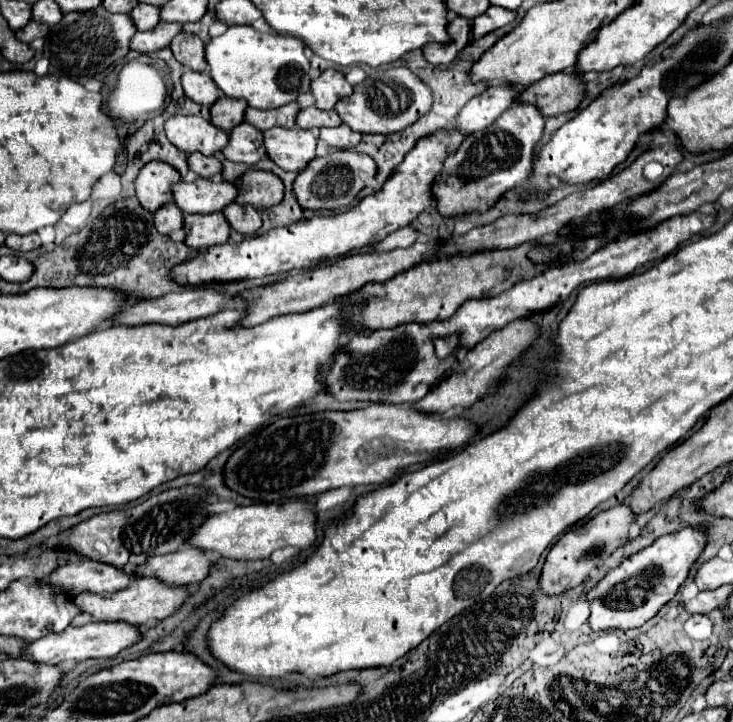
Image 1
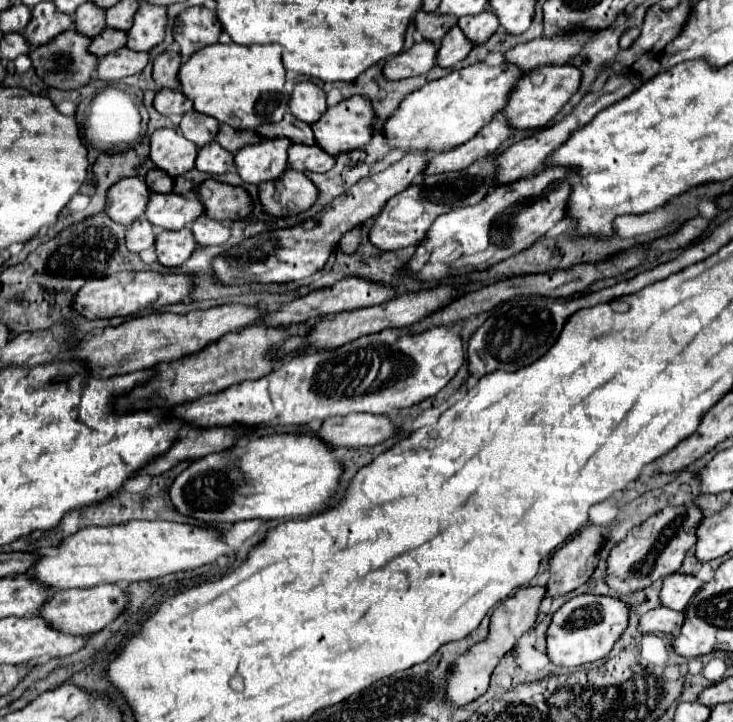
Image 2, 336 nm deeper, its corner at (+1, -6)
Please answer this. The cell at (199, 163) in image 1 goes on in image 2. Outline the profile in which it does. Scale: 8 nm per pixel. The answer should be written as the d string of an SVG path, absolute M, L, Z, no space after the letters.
M154 168L154 170L150 170L150 172L146 174L146 184L148 184L150 190L154 190L154 192L172 192L172 188L174 188L174 178L172 178L170 174L166 174L164 170Z

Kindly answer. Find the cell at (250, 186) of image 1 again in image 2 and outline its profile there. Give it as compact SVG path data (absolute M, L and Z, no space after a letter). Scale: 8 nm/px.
M208 178L198 186L196 192L200 194L200 200L206 206L206 214L220 222L242 220L254 210L254 200L242 186L230 186Z

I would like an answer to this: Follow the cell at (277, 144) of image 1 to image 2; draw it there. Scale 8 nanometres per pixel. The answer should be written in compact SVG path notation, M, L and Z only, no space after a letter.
M288 138L262 140L260 144L244 146L234 156L240 178L248 184L262 184L262 182L278 180L288 168L290 146L292 142Z

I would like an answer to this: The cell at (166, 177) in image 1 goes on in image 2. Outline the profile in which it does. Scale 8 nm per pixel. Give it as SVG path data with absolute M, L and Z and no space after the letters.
M122 178L108 192L106 214L114 218L114 222L130 226L136 218L146 212L148 200L150 188L144 178Z

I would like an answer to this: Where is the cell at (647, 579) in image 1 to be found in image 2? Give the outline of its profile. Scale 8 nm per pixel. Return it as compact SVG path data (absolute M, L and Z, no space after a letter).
M582 594L570 598L552 618L552 624L546 632L548 642L548 658L556 666L580 666L604 658L622 632L628 628L630 618L630 604L616 596L596 596L596 594Z

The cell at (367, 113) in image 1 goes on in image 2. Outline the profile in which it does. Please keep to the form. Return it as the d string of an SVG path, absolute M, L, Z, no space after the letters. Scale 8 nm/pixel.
M350 96L346 100L342 100L336 106L330 106L326 110L326 114L322 114L322 118L318 122L312 124L314 130L314 138L316 144L326 150L332 156L338 156L342 152L350 152L356 148L362 148L364 144L370 142L372 132L374 132L374 122L376 122L376 114L374 114L374 106L370 98L364 96Z

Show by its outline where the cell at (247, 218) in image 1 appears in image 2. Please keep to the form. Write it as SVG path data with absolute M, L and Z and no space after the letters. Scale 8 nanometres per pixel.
M202 214L198 220L192 224L194 238L200 246L216 246L216 244L226 244L230 240L230 224L218 222L206 214Z

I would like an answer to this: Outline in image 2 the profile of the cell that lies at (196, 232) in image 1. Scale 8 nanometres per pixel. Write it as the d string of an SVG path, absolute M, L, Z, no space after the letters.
M190 228L182 230L160 230L156 236L158 262L168 268L182 266L196 250L196 240Z

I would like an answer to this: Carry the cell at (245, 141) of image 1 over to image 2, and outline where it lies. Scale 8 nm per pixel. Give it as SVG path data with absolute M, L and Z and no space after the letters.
M210 142L210 146L202 146L198 150L196 168L208 174L224 174L234 166L234 154L224 150L218 142Z

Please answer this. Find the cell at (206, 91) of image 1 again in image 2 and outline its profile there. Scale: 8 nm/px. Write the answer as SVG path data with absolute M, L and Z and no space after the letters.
M160 88L154 100L154 108L164 116L184 116L186 112L192 112L194 106L186 98L182 90L172 88Z

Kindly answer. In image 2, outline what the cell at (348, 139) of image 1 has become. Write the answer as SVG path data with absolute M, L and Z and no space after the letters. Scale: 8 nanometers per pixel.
M292 144L290 146L290 164L302 160L308 170L312 172L328 172L336 164L336 156L330 156L316 144Z

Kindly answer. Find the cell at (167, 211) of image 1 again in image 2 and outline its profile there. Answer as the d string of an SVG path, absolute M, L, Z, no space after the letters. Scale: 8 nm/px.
M142 216L138 218L126 232L126 246L130 252L142 252L146 248L152 248L156 240L154 226Z

